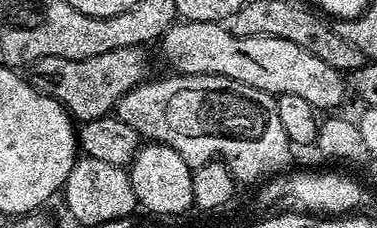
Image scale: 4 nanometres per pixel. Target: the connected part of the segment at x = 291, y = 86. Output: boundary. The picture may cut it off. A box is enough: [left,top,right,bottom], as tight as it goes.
[158,21,348,112]

